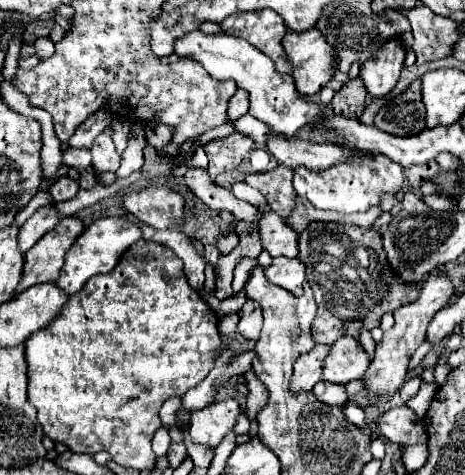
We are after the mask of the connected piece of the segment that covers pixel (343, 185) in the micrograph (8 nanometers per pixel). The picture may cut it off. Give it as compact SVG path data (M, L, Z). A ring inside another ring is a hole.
M326 131L326 139L332 145L338 145L342 149L350 149L352 155L334 163L330 169L324 171L310 171L304 165L298 165L294 169L294 191L308 199L316 209L330 209L340 213L362 213L370 207L380 207L382 195L396 195L402 191L404 185L404 173L402 165L392 161L390 157L378 153L378 151L362 151L358 147L350 147L344 143L344 137L336 131Z

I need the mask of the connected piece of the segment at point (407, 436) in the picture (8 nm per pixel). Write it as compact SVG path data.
M406 405L384 411L376 419L376 429L386 441L396 445L414 445L428 441L424 421L416 417L414 411Z

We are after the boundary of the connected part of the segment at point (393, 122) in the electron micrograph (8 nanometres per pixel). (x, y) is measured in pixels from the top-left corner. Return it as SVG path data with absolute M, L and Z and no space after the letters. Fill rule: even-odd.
M420 79L412 81L408 89L392 97L374 117L374 125L394 135L414 135L426 127L424 105L420 93Z

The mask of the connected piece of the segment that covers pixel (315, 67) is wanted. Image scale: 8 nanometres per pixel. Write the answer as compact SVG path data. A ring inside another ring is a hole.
M314 27L302 33L288 31L284 41L284 51L294 65L292 77L296 79L296 89L302 95L316 95L328 85L336 71L334 47L322 37Z

